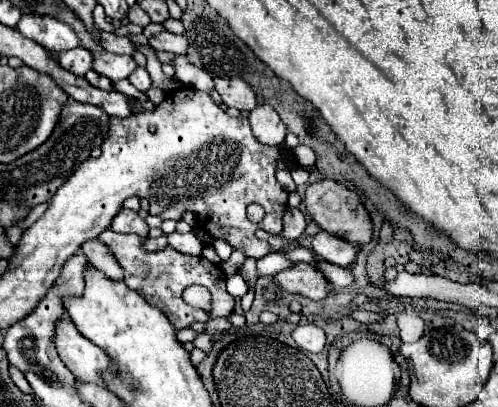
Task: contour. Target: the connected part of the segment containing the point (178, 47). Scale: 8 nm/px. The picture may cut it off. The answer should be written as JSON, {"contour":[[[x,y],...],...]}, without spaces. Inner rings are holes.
{"contour":[[[158,33],[154,37],[148,39],[148,45],[154,49],[154,51],[170,51],[170,53],[186,53],[186,47],[188,47],[188,41],[184,35],[174,35],[174,33]]]}

